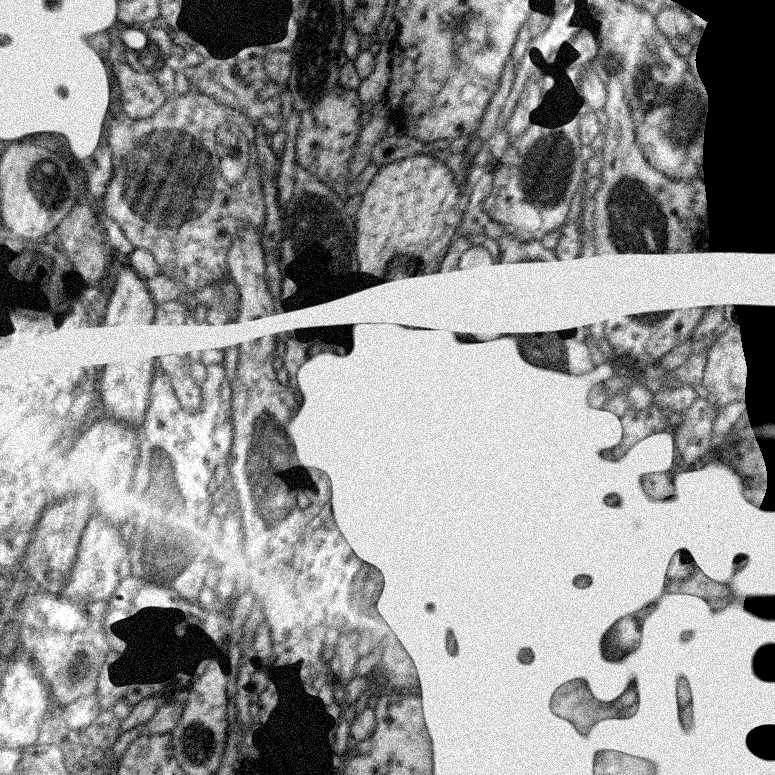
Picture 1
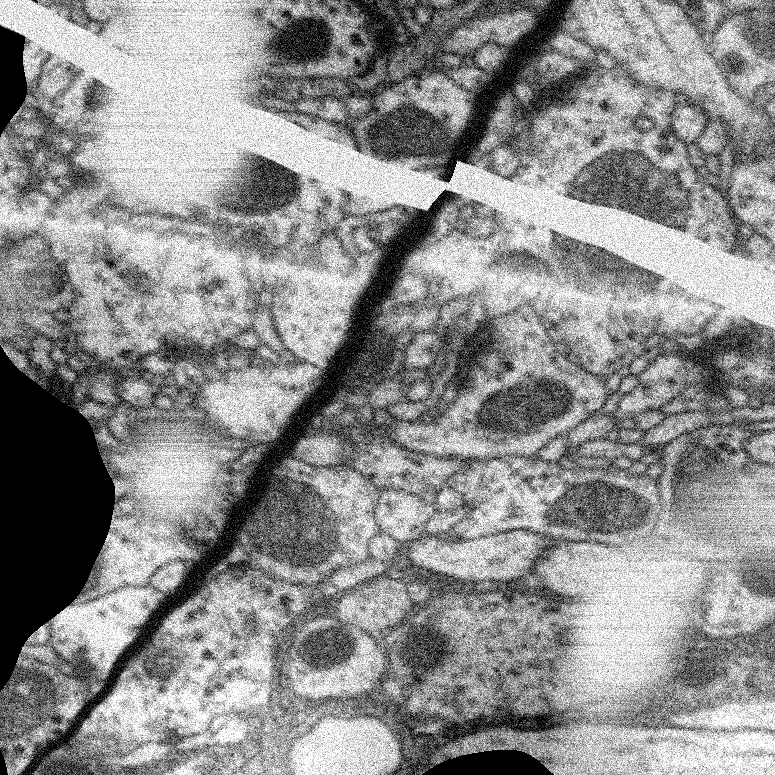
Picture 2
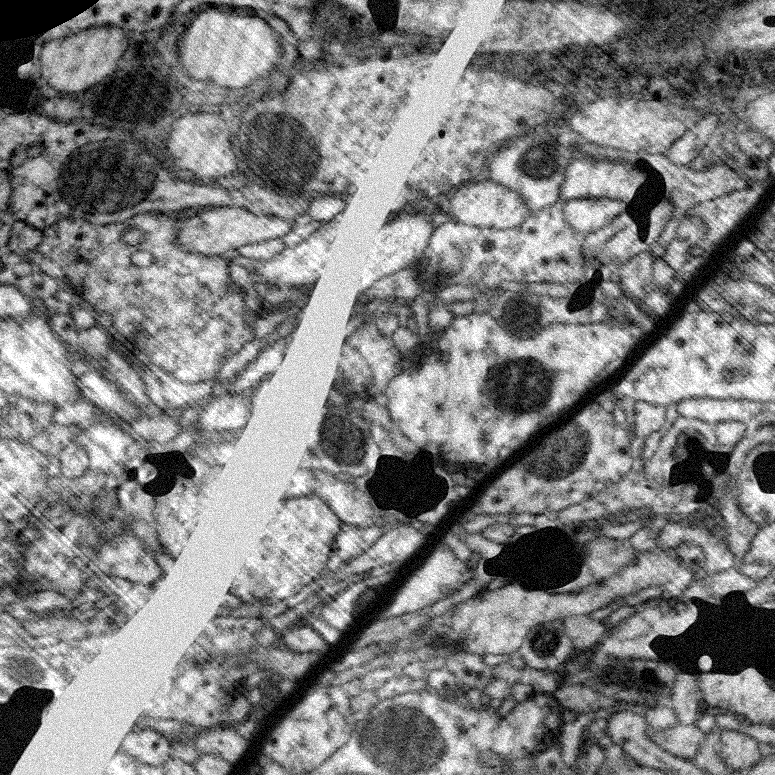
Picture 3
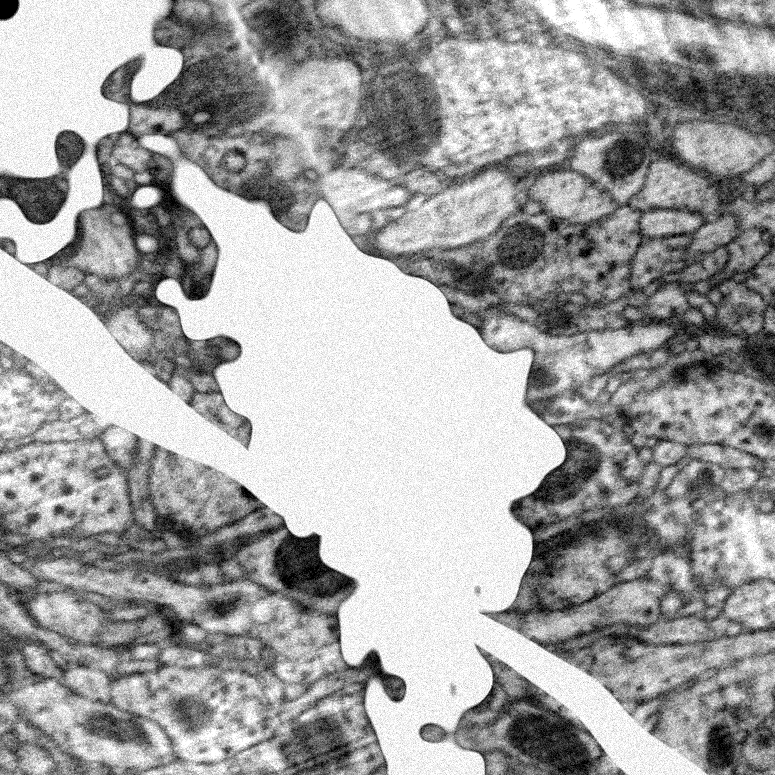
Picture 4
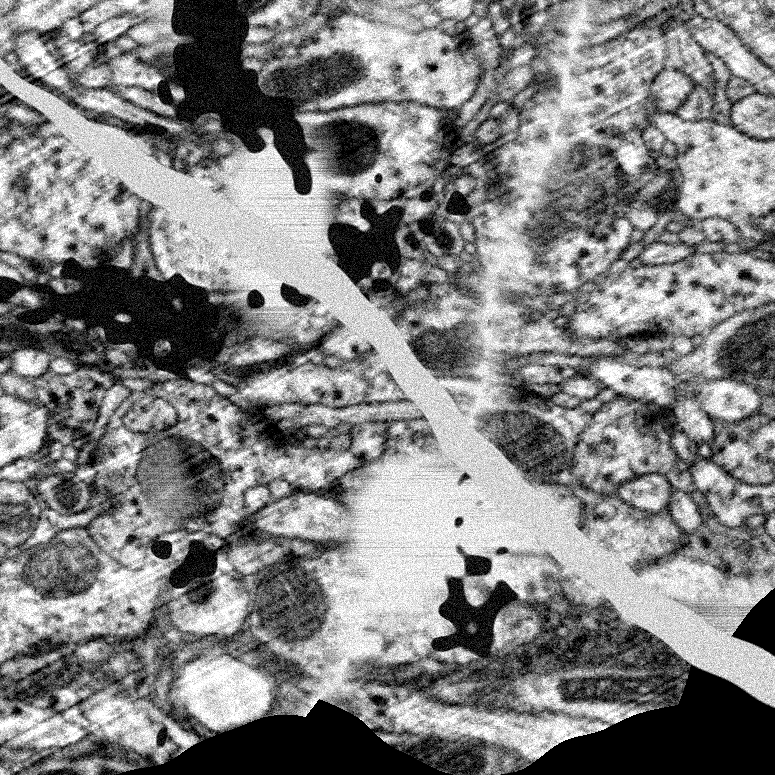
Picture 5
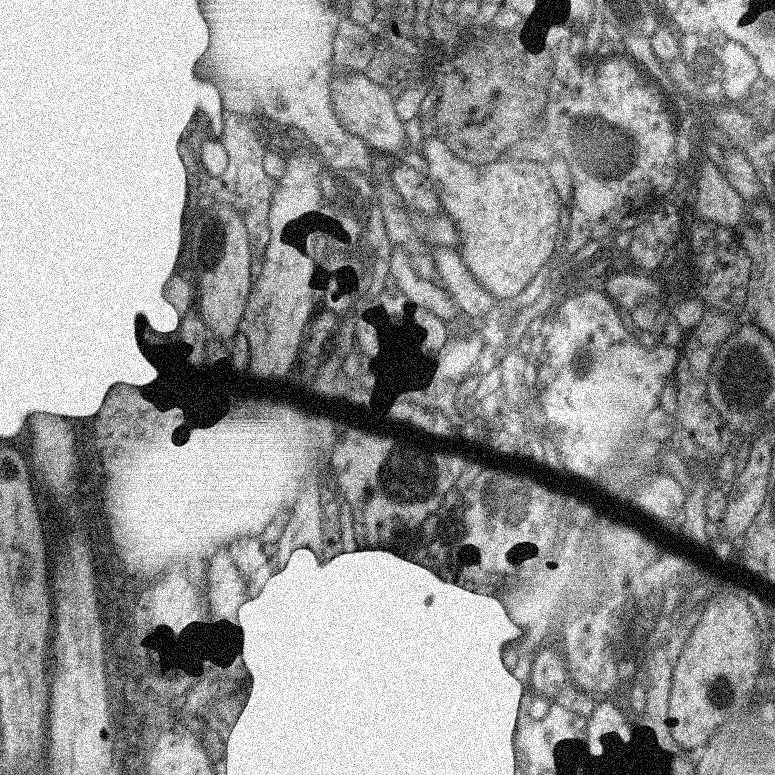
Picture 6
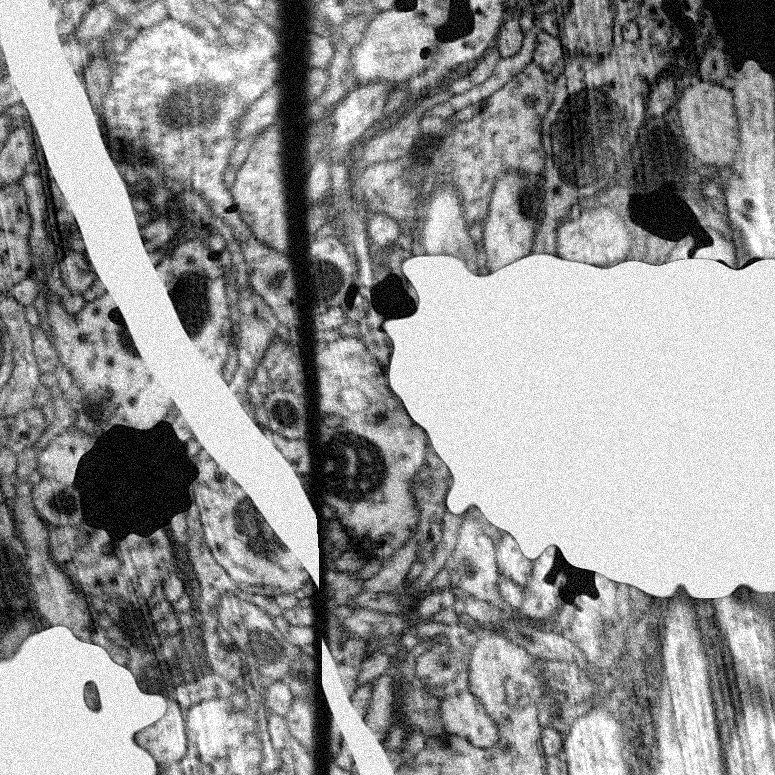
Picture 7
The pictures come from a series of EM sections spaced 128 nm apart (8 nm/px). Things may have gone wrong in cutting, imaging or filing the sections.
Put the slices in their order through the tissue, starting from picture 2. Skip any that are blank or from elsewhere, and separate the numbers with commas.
2, 1, 5, 4, 3, 7, 6

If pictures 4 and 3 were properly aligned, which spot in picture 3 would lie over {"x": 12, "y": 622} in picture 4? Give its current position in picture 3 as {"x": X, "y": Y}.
{"x": 59, "y": 681}

